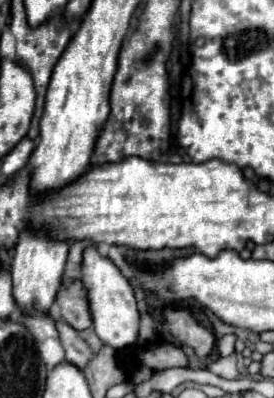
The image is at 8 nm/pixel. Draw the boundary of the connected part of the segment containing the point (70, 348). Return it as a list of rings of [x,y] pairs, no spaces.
[[[61,319],[57,321],[57,329],[59,329],[59,335],[61,335],[63,349],[67,353],[67,361],[73,363],[75,367],[79,367],[83,371],[87,367],[87,363],[91,361],[91,357],[93,357],[91,349],[81,339],[81,335],[73,327],[69,327],[67,323],[63,323]]]

